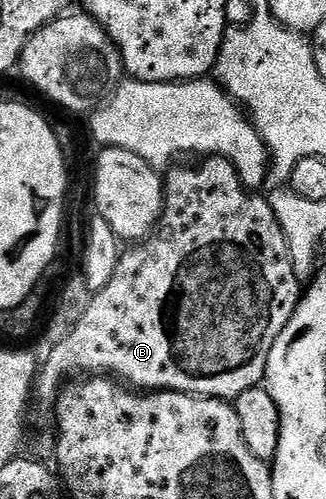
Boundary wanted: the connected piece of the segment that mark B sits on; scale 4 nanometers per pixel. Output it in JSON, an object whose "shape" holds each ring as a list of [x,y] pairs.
{"shape":[[[207,157],[202,160],[200,167],[179,167],[175,165],[166,172],[163,184],[163,214],[160,215],[154,231],[146,239],[136,242],[122,252],[117,261],[117,269],[113,269],[113,277],[105,289],[94,292],[89,307],[82,314],[76,327],[69,333],[67,339],[54,344],[50,348],[47,360],[42,360],[35,377],[33,388],[37,399],[47,406],[54,408],[55,400],[60,391],[68,382],[70,371],[83,371],[79,373],[106,373],[124,384],[135,389],[149,391],[183,391],[187,395],[208,395],[211,399],[234,401],[245,389],[253,389],[263,383],[263,374],[269,361],[269,353],[273,349],[273,341],[285,329],[289,317],[293,317],[295,307],[301,298],[299,275],[295,272],[296,260],[292,259],[287,248],[287,238],[273,213],[270,202],[263,199],[254,190],[244,187],[239,180],[235,166],[228,159]]]}

